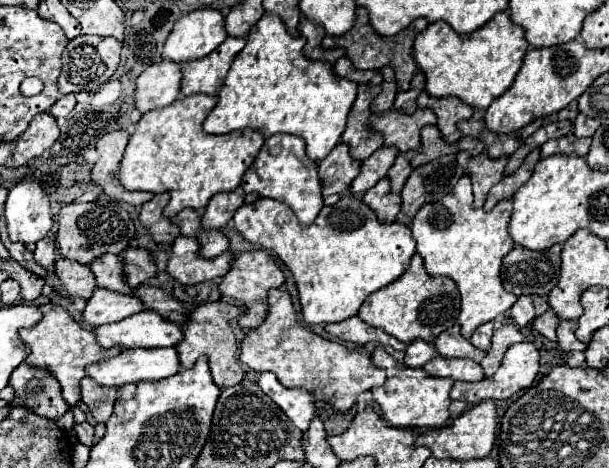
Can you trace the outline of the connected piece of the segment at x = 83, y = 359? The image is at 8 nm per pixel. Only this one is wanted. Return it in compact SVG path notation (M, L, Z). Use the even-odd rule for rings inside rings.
M60 305L50 307L38 325L34 325L30 329L22 329L20 337L30 347L30 355L26 357L26 363L32 363L36 367L46 367L60 381L62 395L70 407L76 407L80 403L80 397L82 397L80 395L80 381L86 377L86 365L90 365L94 361L116 357L122 351L122 347L110 347L110 349L100 347L94 331L84 329Z

